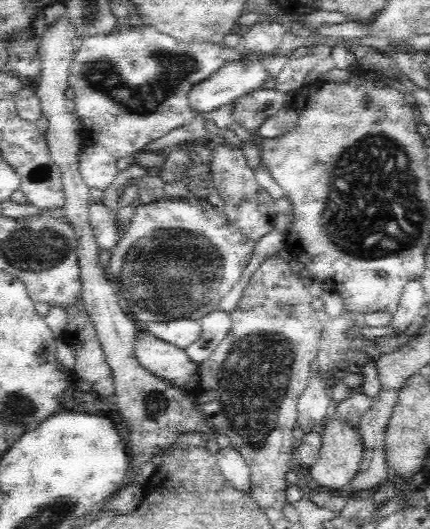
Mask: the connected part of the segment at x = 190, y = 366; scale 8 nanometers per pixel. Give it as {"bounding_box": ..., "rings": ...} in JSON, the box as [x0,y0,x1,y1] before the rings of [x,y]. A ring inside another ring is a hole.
{"bounding_box":[133,331,198,387],"rings":[[[137,331],[133,348],[141,368],[175,387],[185,387],[198,370],[186,351],[145,332]]]}

